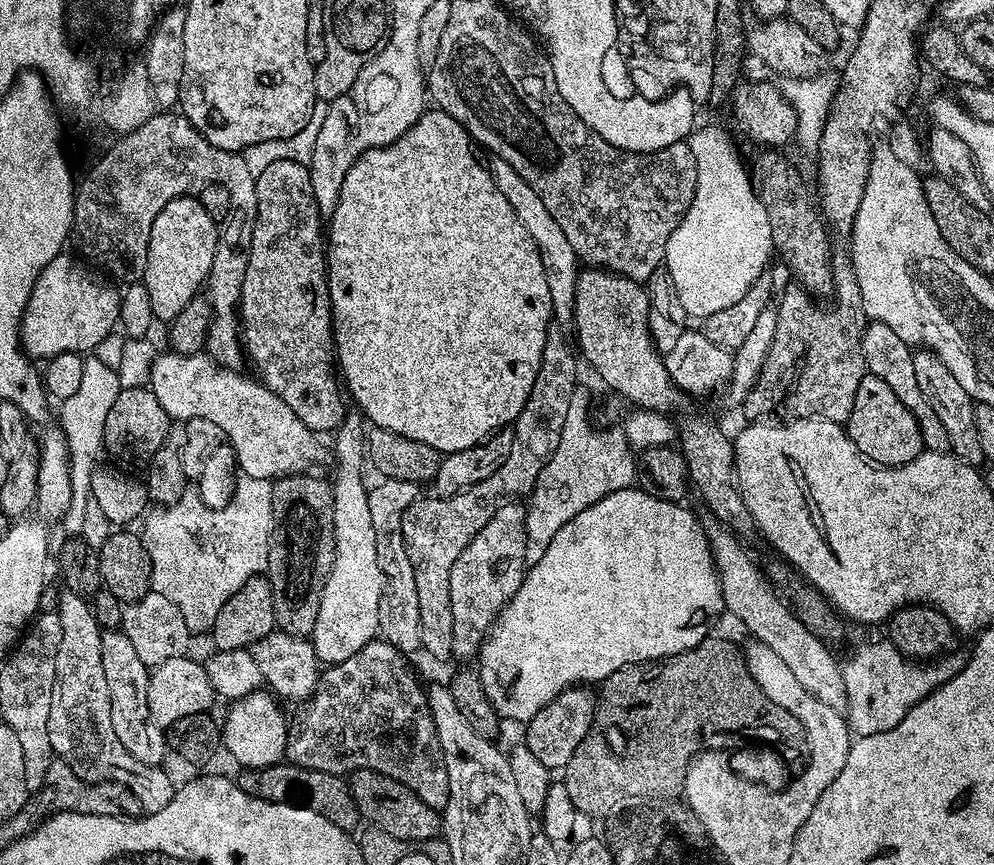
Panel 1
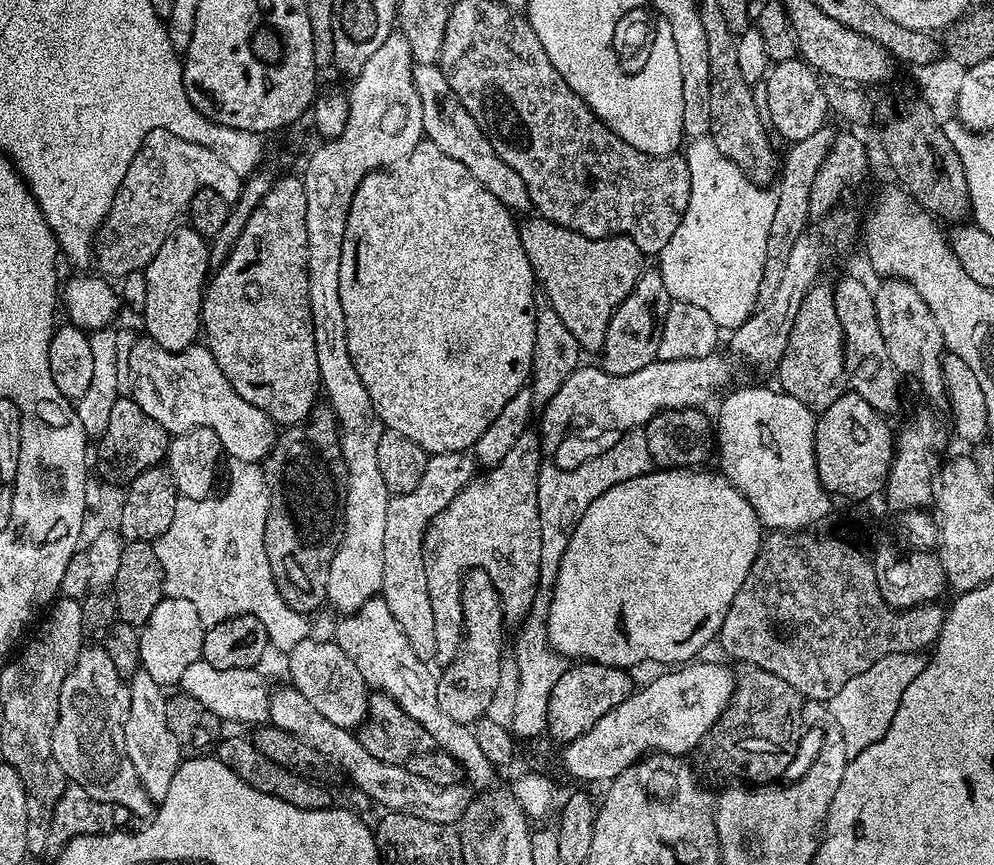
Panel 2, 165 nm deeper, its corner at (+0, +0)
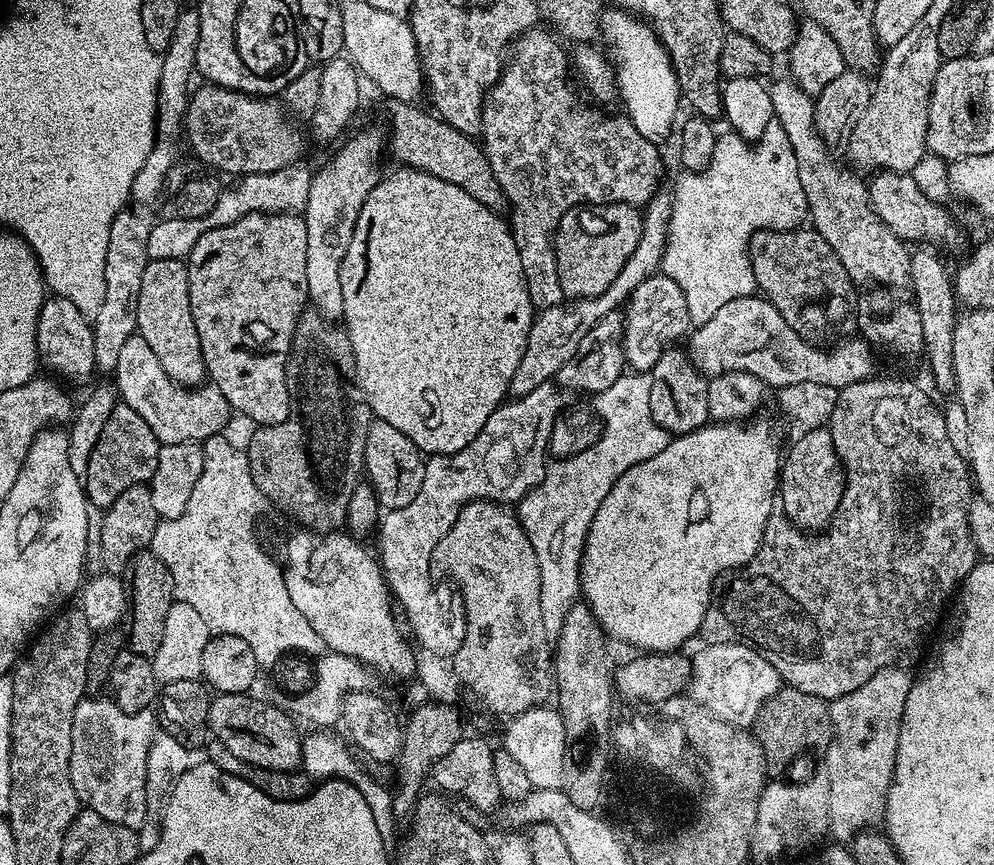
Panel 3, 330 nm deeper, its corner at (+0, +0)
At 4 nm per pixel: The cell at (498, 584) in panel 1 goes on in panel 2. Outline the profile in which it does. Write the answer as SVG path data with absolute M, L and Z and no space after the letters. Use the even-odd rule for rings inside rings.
M470 568L460 582L464 639L450 663L443 665L436 677L438 706L442 706L454 722L475 725L489 711L492 699L500 688L500 659L504 656L504 606L496 584L481 568Z

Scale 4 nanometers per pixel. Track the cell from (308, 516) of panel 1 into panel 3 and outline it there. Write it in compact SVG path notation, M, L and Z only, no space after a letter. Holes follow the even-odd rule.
M305 310L300 321L296 324L296 329L292 335L292 349L288 352L288 361L286 362L286 386L288 387L288 395L292 397L292 412L282 421L281 424L270 424L260 426L255 429L256 433L249 438L246 443L246 451L248 461L250 462L250 474L254 478L254 486L258 486L258 490L264 496L265 501L270 505L277 504L284 512L289 512L293 516L295 523L301 528L307 528L309 532L334 532L345 527L348 519L348 507L350 506L350 498L354 494L356 487L362 482L364 471L364 447L366 446L366 434L370 430L373 422L372 408L366 402L364 392L360 385L356 383L356 363L354 362L354 354L350 346L350 338L348 333L344 331L339 323L330 321L324 317L321 312L315 310Z

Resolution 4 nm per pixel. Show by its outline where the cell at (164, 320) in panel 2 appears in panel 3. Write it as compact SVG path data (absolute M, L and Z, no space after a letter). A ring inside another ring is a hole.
M149 260L142 274L142 290L138 290L136 331L146 338L146 346L154 350L154 358L158 358L162 370L166 370L176 384L200 386L205 383L202 342L198 342L198 330L190 310L190 278L184 260Z

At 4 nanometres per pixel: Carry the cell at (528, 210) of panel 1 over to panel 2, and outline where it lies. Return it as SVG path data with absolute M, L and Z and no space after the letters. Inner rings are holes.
M439 63L416 64L412 69L412 77L422 104L422 126L425 137L434 142L434 146L438 146L442 154L454 158L454 162L462 162L462 166L470 170L474 179L482 186L486 186L486 190L490 190L490 194L494 194L498 202L506 205L509 212L524 214L520 212L529 211L532 208L532 199L526 190L526 182L522 182L522 177L512 167L506 166L502 158L498 158L498 150L490 146L490 138L486 138L478 122L470 118L470 110L466 110L458 94L454 94L447 76L442 74Z

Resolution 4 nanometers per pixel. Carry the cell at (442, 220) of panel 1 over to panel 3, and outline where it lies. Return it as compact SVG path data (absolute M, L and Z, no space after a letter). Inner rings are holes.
M400 166L395 170L397 172L389 176L387 173L379 180L374 190L370 190L366 202L362 202L350 250L346 250L346 258L342 258L342 327L348 333L354 354L355 381L363 390L373 417L382 422L390 422L390 426L402 430L402 434L406 434L406 438L410 438L410 442L417 444L425 454L452 456L474 442L482 426L486 426L490 414L494 414L494 410L505 403L514 370L518 370L518 362L522 362L522 354L526 350L534 309L522 274L522 258L505 217L482 206L482 202L477 202L475 198L470 198L470 194L466 194L462 186L454 186L454 182L442 182L442 178L434 178L434 174L417 168Z

